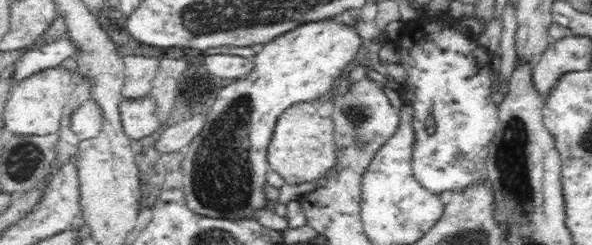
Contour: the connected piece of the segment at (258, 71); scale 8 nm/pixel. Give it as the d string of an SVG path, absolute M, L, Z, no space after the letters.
M333 18L299 25L264 44L262 51L255 55L254 69L248 75L238 78L232 85L220 86L216 101L205 117L201 133L184 151L180 167L184 176L182 190L187 206L206 218L229 220L254 219L254 211L272 209L273 203L265 198L264 187L268 186L268 146L276 129L276 121L292 105L318 103L318 99L333 89L334 81L356 59L362 45L365 45L365 41L356 32L355 26Z

